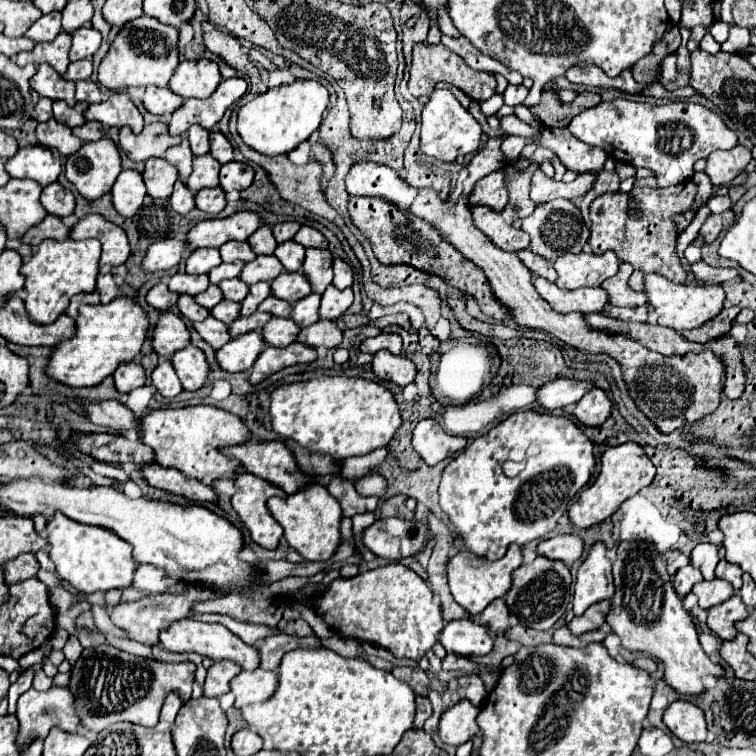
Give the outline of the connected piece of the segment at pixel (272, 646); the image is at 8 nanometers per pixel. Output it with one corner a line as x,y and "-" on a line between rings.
287,633
271,635
259,647
259,657
261,657
259,667
261,669
275,669
279,665
281,655
285,655
289,649
297,649
297,647
303,647
303,649
319,649
323,645
321,645
321,639
315,637
315,635
305,637
305,639
293,637
293,635
287,635

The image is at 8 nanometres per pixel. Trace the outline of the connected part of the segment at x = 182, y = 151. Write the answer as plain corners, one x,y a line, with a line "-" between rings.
183,137
183,141
179,145
169,147
165,153
165,159
177,167
179,179
185,181
191,175
191,163
193,163
193,153
191,153
187,137

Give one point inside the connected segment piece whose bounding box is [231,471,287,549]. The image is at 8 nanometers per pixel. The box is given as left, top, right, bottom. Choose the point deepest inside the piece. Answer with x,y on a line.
252,493

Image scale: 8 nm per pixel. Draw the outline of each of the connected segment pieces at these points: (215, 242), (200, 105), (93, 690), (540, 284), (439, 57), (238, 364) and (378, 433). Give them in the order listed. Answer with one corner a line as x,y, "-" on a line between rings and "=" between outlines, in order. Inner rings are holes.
237,211
229,217
215,217
197,223
189,235
187,243
191,249
197,247
221,247
227,241
247,241
263,225
263,219
255,211
=
231,77
219,83
217,91
207,99
185,99
169,121
171,135
183,135
193,123
211,129
221,121
223,113
247,91
247,83
241,77
=
103,643
99,647
83,649
71,671
69,691
75,697
75,713
79,715
81,725
91,733
99,733
105,727
121,721
153,727
159,719
165,697
171,691
177,691
185,703
191,697
193,679
195,665
189,661
165,663
151,657
137,657
109,643
-
97,691
105,691
105,695
97,695
=
539,277
535,281
535,289
553,307
553,311
559,311
559,313
602,312
605,305
609,305
607,291
603,291
603,287
567,291
567,289
559,289
559,287
555,287
555,283
=
419,43
413,47
413,63
411,63
411,77
409,77
409,91
413,97
429,97
433,93
435,83
445,81
451,83
455,87
459,87
461,91
465,91
473,101
485,101
489,97
495,95
495,77
491,73
479,73
473,71
467,63
463,63
463,59
459,55
455,55
453,51
449,51
447,47
443,47
441,43
437,45
429,45
429,43
=
249,331
231,339
227,345
217,349
217,361
225,371
247,371
257,361
259,353
265,349
265,339
257,331
=
333,375
279,385
271,393
269,415
279,437
293,439
311,453
331,455
335,463
385,447
403,421
393,393
379,381

